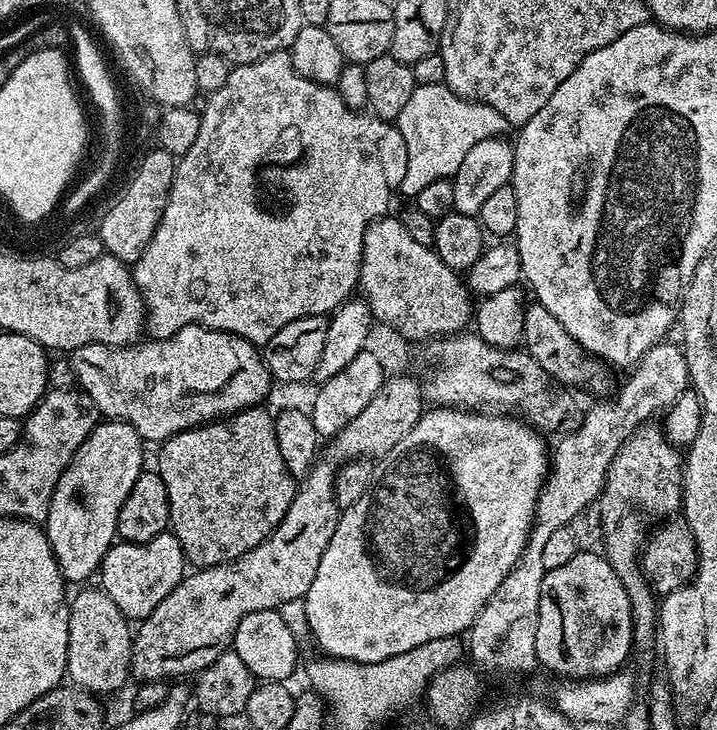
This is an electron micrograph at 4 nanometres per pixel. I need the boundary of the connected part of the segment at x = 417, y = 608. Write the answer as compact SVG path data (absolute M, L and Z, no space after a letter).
M439 406L428 411L421 415L414 430L410 430L410 434L406 434L406 438L402 438L402 442L398 442L394 450L375 461L372 481L366 494L362 494L362 498L358 498L354 506L341 511L334 538L330 538L330 546L326 546L322 562L318 562L318 574L314 574L314 582L304 595L304 609L311 639L316 639L316 644L324 651L321 653L325 657L353 660L359 664L382 662L398 654L406 654L406 650L414 650L414 646L422 646L431 640L447 636L459 637L467 633L478 618L482 606L486 606L490 594L498 590L502 578L516 564L528 541L528 533L532 530L532 519L536 513L536 499L544 485L550 463L550 448L549 445L544 445L544 440L540 437L543 435L531 424L511 414L485 414L480 410Z

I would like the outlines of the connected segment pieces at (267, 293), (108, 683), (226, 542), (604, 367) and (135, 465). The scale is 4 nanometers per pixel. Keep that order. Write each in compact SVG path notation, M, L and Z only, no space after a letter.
M287 51L266 54L249 64L237 64L233 66L226 78L226 83L222 86L222 90L211 93L205 100L208 101L204 104L204 110L202 109L199 113L200 125L198 126L198 136L194 139L194 144L190 147L190 150L187 150L184 156L179 157L176 173L174 174L174 182L170 186L170 194L166 202L166 210L158 222L158 230L154 230L154 238L150 238L146 250L136 259L136 263L131 269L131 274L133 280L136 282L136 288L140 291L140 296L144 299L146 332L153 341L159 342L170 338L175 332L186 327L187 324L203 324L205 328L216 328L219 332L230 332L234 336L239 336L242 340L249 340L251 344L263 346L268 343L270 338L274 338L274 334L278 334L278 330L282 330L282 326L286 326L298 318L306 318L307 316L327 317L357 291L360 282L362 242L364 241L366 230L375 220L379 220L381 216L389 211L388 203L392 200L392 188L394 192L394 186L399 186L402 178L406 178L406 162L408 161L406 142L395 123L381 120L379 116L373 116L371 111L357 110L346 106L346 102L342 102L340 93L336 91L335 87L326 84L315 84L310 78L302 78L302 74L298 74L294 70L292 57Z
M84 586L68 605L67 679L75 687L93 694L116 692L130 680L133 629L127 616L110 602L103 587Z
M249 406L239 412L231 413L227 418L221 418L215 422L199 424L197 428L187 428L185 432L174 434L170 439L159 445L160 457L154 464L155 471L159 472L162 482L166 482L166 498L170 498L170 518L168 523L172 535L178 538L178 542L184 551L185 561L193 569L209 568L225 564L238 559L242 554L254 550L276 528L276 523L284 517L284 510L290 506L294 491L294 478L286 470L282 458L278 454L278 442L274 427L274 416L267 407Z
M532 302L525 307L522 344L534 358L534 362L538 362L538 366L542 366L542 370L546 370L546 374L550 374L557 384L563 384L572 390L589 388L596 398L608 398L613 395L614 385L612 386L611 376L613 373L609 365L585 352L584 347L576 339L566 334L562 322L558 322L558 318L554 318L554 314L546 310L546 306Z
M105 419L97 423L94 431L86 438L86 442L78 446L62 478L58 478L58 486L54 486L54 494L50 498L46 531L60 573L69 585L83 585L91 581L88 580L91 576L93 579L99 573L100 563L104 561L117 539L118 510L122 510L122 502L126 502L126 494L130 494L130 486L134 486L141 472L145 471L144 448L146 448L145 441L141 440L134 426L122 420Z

